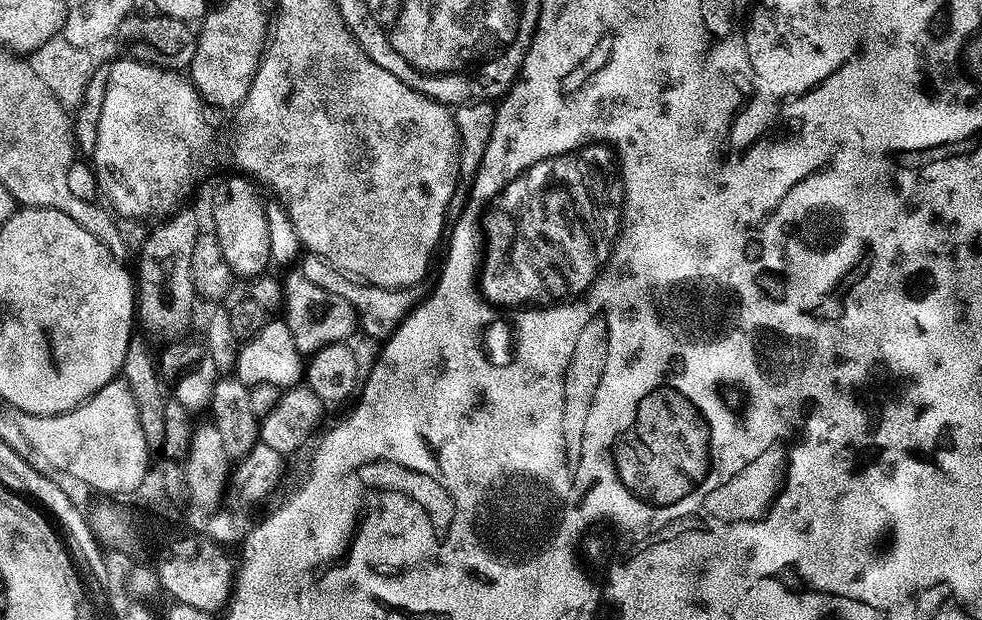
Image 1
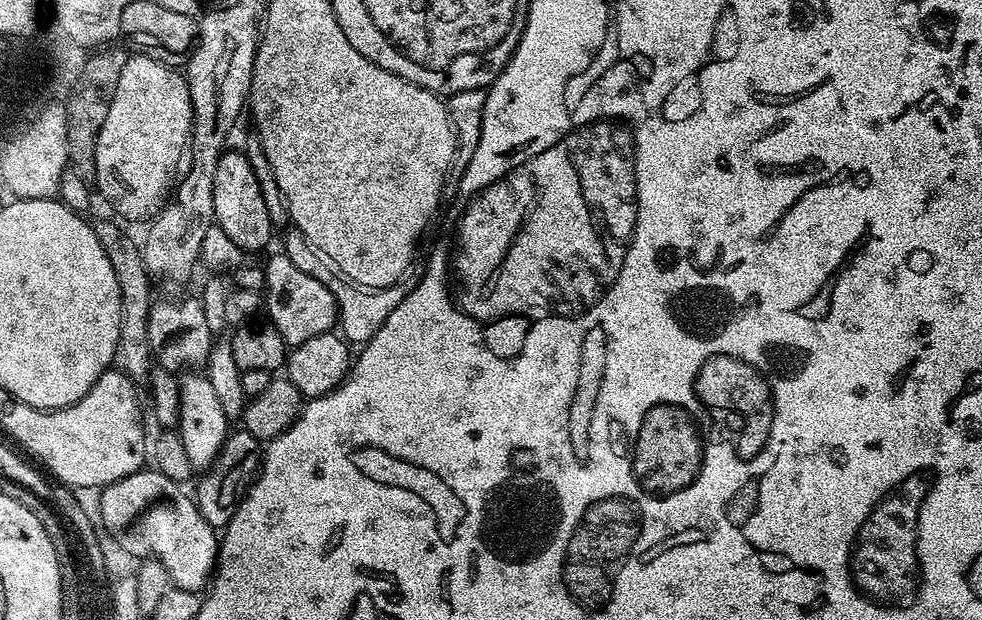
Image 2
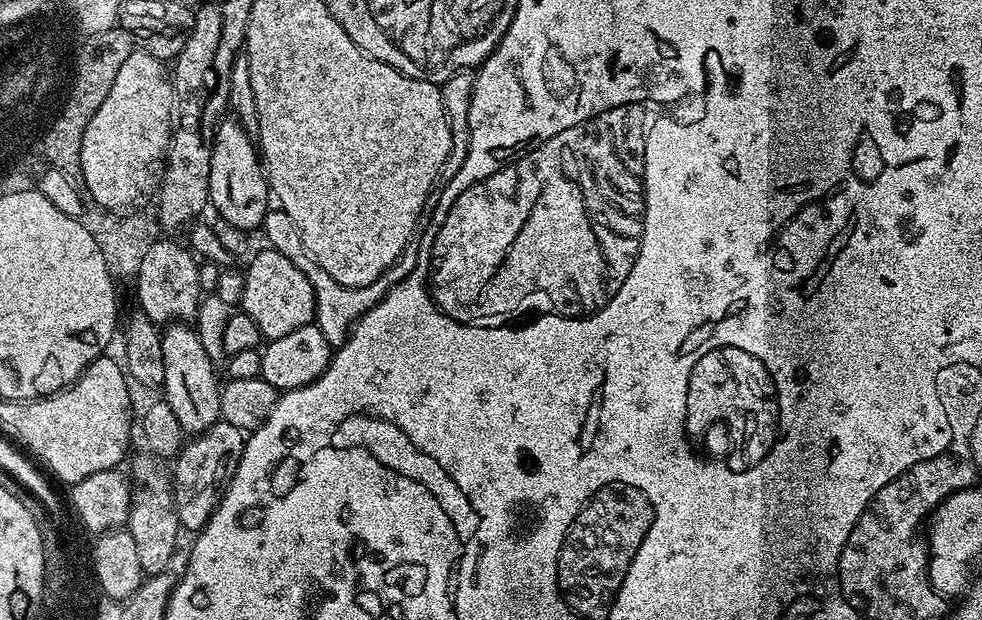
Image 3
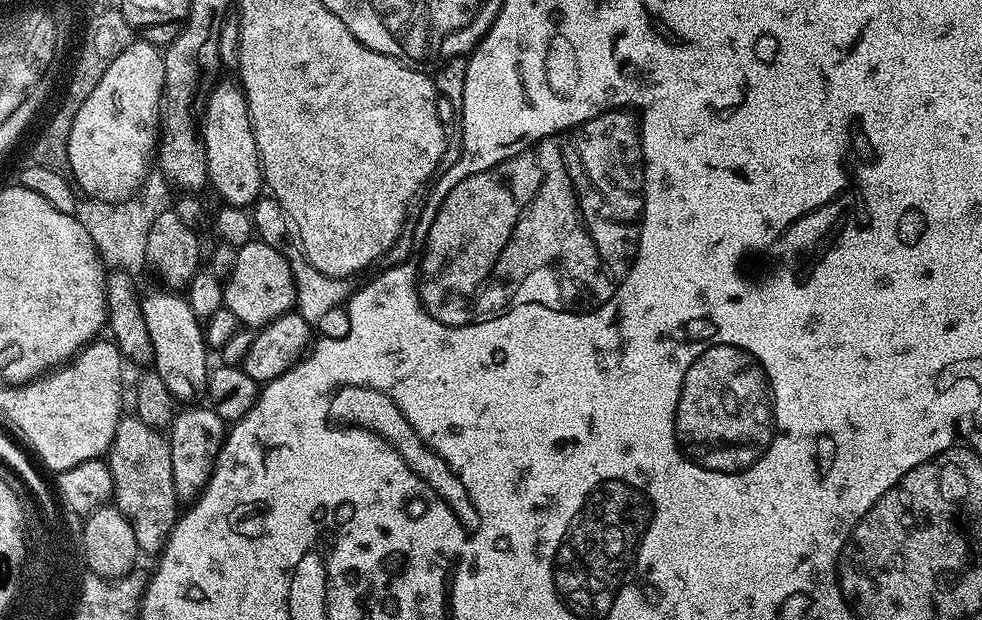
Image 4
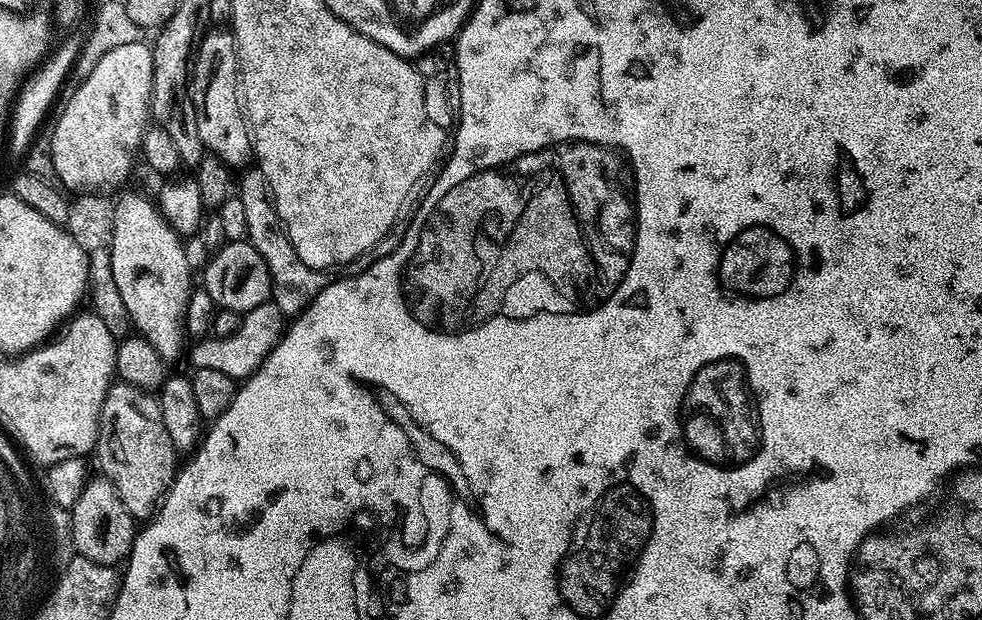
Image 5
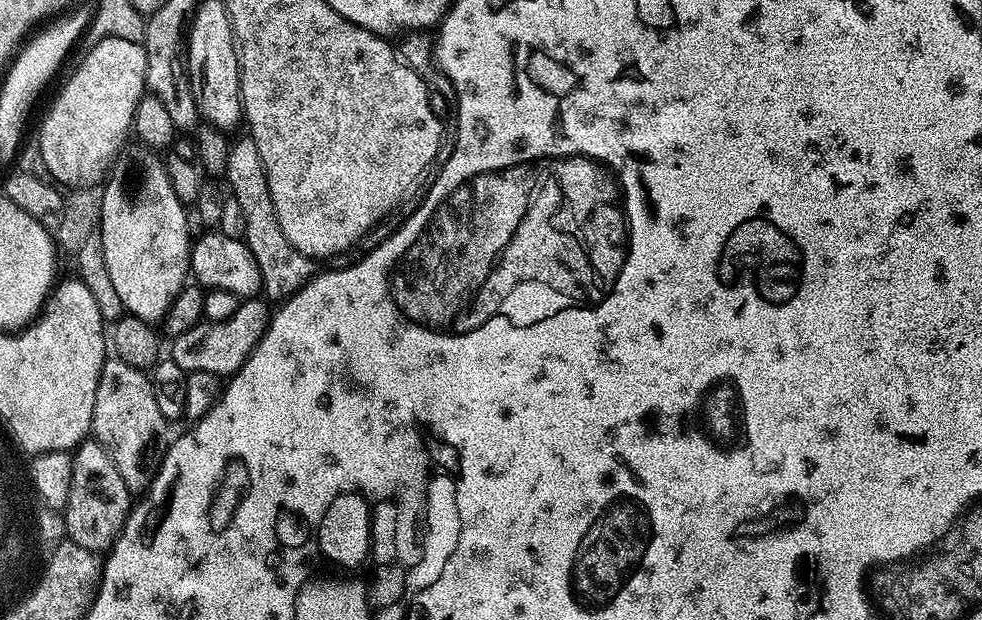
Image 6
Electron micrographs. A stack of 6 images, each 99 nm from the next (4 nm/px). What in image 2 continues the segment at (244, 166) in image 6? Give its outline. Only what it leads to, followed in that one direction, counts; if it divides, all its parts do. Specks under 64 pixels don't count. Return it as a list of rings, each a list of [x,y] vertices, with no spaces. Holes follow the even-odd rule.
[[[295,230],[289,232],[289,236],[284,240],[283,255],[288,256],[290,262],[294,262],[294,266],[298,266],[298,270],[302,270],[302,274],[310,274],[310,278],[318,278],[318,282],[322,282],[322,286],[326,286],[326,290],[330,290],[330,294],[334,294],[338,313],[338,332],[348,341],[349,345],[363,346],[368,343],[370,338],[374,338],[374,334],[380,329],[382,322],[386,322],[386,318],[390,318],[393,310],[398,310],[398,306],[404,301],[406,294],[410,290],[414,290],[414,286],[418,286],[418,282],[424,277],[424,264],[414,262],[404,271],[404,279],[398,283],[385,288],[362,288],[341,276],[335,267],[313,248],[312,243],[303,234]]]

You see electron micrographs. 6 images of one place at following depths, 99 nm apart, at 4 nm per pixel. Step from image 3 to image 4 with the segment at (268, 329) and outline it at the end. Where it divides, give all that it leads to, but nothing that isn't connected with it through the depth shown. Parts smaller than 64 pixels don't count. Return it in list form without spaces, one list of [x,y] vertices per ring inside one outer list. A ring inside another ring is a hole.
[[[258,238],[236,249],[236,261],[232,272],[223,281],[223,307],[240,319],[241,325],[259,330],[274,318],[293,311],[296,302],[296,287],[292,271],[281,249],[270,246]]]

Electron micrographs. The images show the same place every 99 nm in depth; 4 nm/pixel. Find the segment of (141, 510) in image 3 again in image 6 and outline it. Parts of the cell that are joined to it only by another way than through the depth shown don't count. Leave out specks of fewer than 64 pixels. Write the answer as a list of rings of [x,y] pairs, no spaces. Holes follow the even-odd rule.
[[[117,358],[105,359],[98,378],[98,390],[94,394],[91,433],[114,462],[130,492],[141,493],[151,483],[154,469],[167,449],[169,436],[166,427],[168,421],[154,400],[149,373]]]

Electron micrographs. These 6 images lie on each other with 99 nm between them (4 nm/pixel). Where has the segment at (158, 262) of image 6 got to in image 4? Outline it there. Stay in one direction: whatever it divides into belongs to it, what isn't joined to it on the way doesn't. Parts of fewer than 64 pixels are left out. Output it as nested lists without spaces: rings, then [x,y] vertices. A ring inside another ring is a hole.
[[[176,290],[165,291],[152,292],[141,299],[142,318],[146,318],[150,346],[154,346],[154,371],[166,382],[170,394],[177,401],[188,402],[199,388],[200,391],[207,389],[210,349],[204,339],[202,320],[195,316],[187,298]]]

